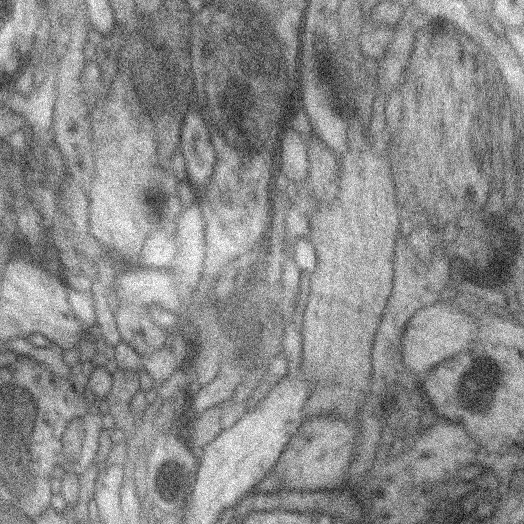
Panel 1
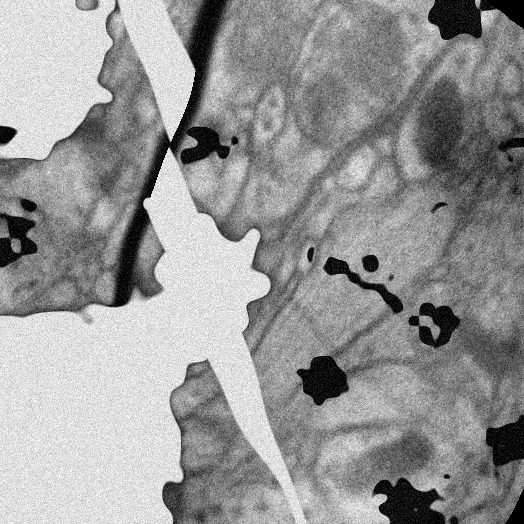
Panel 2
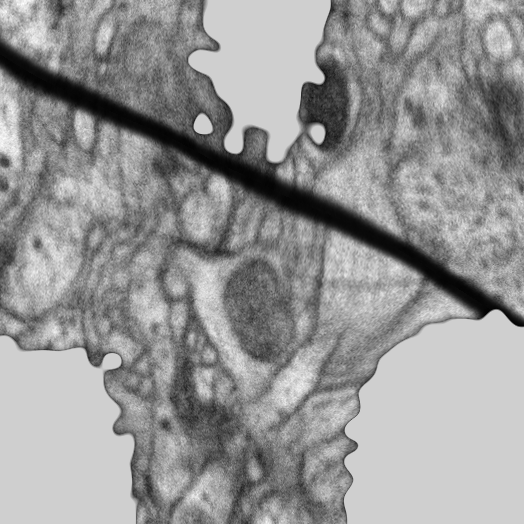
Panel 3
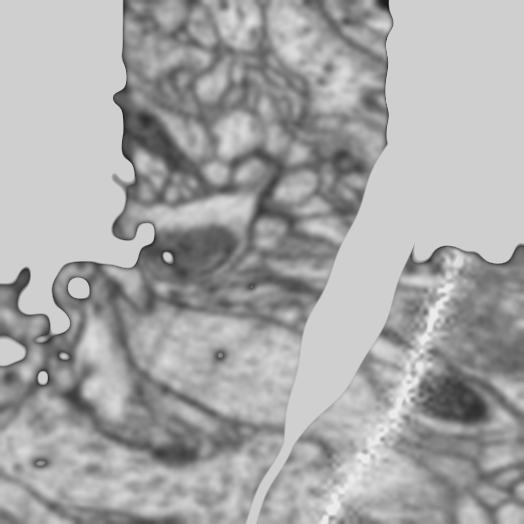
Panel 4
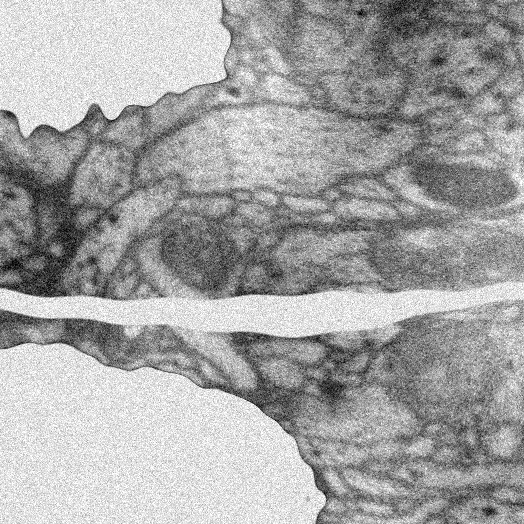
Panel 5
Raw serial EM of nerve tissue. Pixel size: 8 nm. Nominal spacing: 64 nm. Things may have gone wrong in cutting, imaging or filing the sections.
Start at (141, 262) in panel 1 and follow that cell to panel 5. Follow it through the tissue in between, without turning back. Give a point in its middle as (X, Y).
(287, 377)

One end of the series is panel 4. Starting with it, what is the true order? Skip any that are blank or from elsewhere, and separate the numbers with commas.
4, 3, 5, 2, 1

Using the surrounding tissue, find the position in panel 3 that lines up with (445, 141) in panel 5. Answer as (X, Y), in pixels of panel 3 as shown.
(367, 123)

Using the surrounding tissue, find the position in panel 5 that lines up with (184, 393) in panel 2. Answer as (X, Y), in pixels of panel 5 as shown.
(140, 216)

